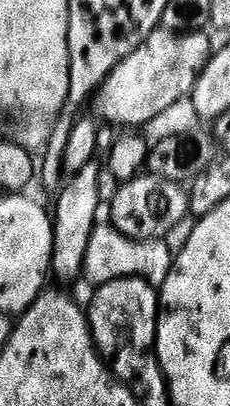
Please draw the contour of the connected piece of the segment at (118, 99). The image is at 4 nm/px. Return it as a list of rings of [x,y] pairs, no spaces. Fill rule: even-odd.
[[[158,29],[106,77],[94,96],[96,111],[105,124],[124,127],[120,129],[140,129],[143,123],[166,114],[175,103],[183,99],[185,102],[191,96],[196,78],[213,54],[214,43],[200,31],[177,33]]]

